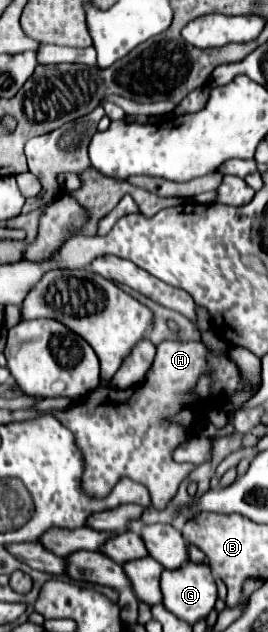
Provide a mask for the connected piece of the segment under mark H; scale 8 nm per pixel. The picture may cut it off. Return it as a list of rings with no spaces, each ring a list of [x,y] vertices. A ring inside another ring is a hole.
[[[164,340],[158,344],[154,364],[142,384],[126,390],[96,388],[82,402],[66,410],[52,410],[52,416],[74,434],[84,460],[82,490],[88,496],[108,496],[120,478],[130,478],[148,488],[156,510],[164,510],[176,496],[180,482],[196,468],[194,464],[176,464],[172,460],[174,450],[196,434],[196,426],[184,426],[174,416],[184,408],[196,408],[202,420],[206,420],[212,404],[220,402],[226,394],[246,388],[250,388],[250,382],[228,354],[214,354],[204,342]],[[204,374],[210,376],[212,392],[206,400],[200,400],[194,390]]]

